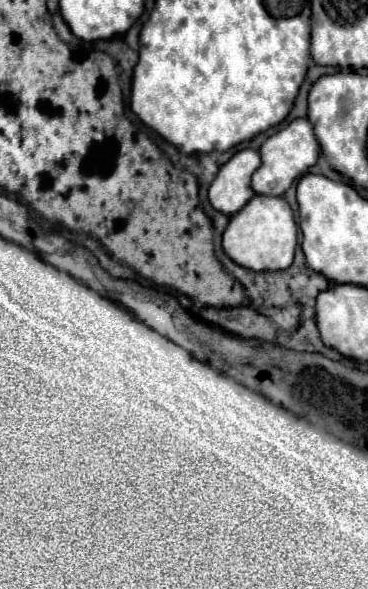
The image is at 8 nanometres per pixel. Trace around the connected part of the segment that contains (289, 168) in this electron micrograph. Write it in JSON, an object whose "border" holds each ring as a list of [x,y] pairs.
{"border":[[[296,118],[292,120],[288,126],[280,128],[278,132],[274,132],[260,148],[260,158],[262,158],[262,166],[254,172],[252,176],[252,188],[256,194],[270,194],[270,196],[282,196],[292,182],[296,180],[296,176],[302,176],[308,168],[312,168],[318,160],[320,154],[320,146],[316,142],[312,124],[308,122],[308,118]]]}

